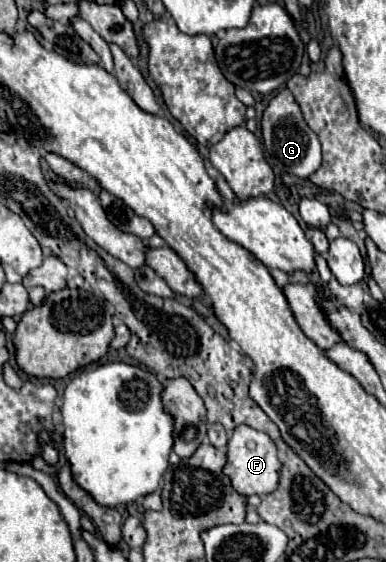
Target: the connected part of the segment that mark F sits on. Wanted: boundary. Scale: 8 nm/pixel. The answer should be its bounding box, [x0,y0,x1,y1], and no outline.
[223,425,281,495]

